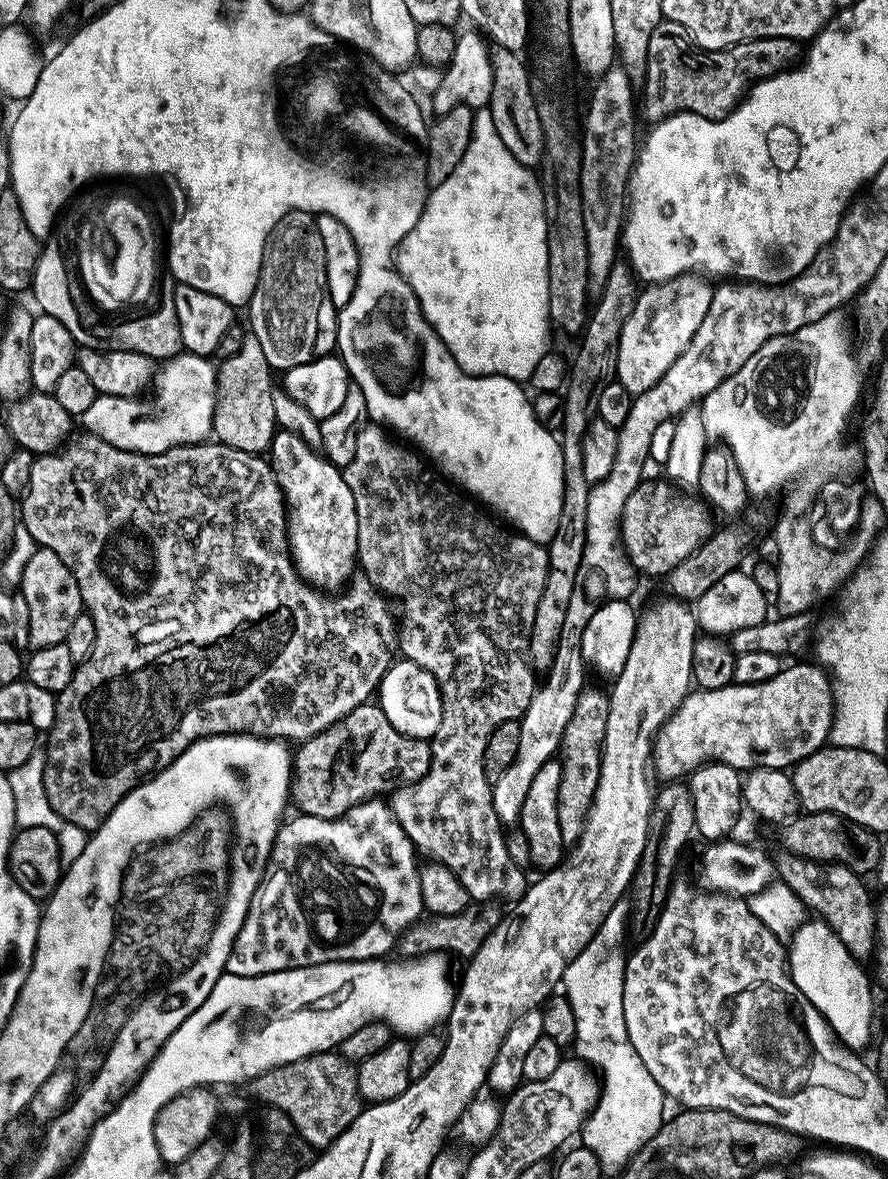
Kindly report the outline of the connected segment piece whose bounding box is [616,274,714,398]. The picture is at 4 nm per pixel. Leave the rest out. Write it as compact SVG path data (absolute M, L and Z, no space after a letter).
M685 274L645 287L637 295L634 310L626 318L626 326L622 326L616 371L616 380L626 386L633 398L657 384L690 346L690 338L694 338L702 318L706 318L706 310L710 310L714 288L707 282L703 275Z

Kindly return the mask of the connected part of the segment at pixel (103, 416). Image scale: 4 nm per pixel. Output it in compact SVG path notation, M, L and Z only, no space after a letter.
M181 351L163 361L154 376L156 405L143 404L143 399L131 396L102 396L97 394L90 410L82 417L87 433L102 438L118 450L141 452L147 456L162 454L184 444L202 444L212 436L216 409L215 363L207 356L195 356Z

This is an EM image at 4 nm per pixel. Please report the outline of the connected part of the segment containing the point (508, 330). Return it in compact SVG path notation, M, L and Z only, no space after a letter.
M487 106L479 109L474 118L472 127L472 141L466 146L466 154L462 154L462 162L458 162L454 174L446 178L442 183L435 185L429 191L428 201L424 204L424 210L414 230L406 234L406 238L396 249L396 266L404 275L408 285L415 290L420 297L420 305L424 316L430 322L432 329L442 338L446 350L471 376L505 376L517 382L531 381L534 374L534 366L542 362L542 358L550 350L548 335L553 335L552 319L550 319L550 278L548 277L548 231L546 230L546 210L544 209L544 188L536 181L537 173L526 167L514 154L506 148L506 142L502 142L498 134L498 126L494 126L492 112Z

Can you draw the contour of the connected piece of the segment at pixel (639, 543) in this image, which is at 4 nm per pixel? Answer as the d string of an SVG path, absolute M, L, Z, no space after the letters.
M640 483L626 502L626 510L620 519L620 538L637 573L656 576L660 572L660 556L668 566L675 566L707 542L714 531L713 513L709 505L699 499L685 503L672 500L674 488L671 483L648 483Z

